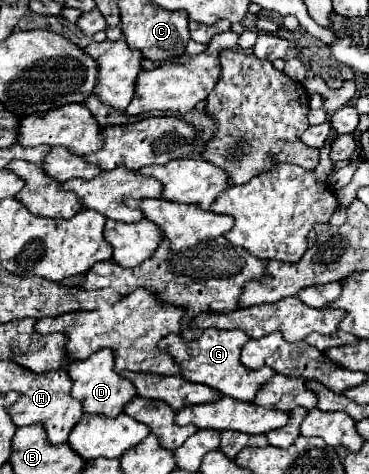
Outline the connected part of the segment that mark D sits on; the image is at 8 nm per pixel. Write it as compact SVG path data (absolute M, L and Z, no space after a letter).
M100 349L98 353L92 353L88 359L70 363L66 367L66 371L72 379L70 395L82 403L84 413L118 417L122 413L124 405L134 397L134 387L130 385L130 381L126 381L124 377L114 373L112 367L114 367L114 355L110 353L110 349Z

